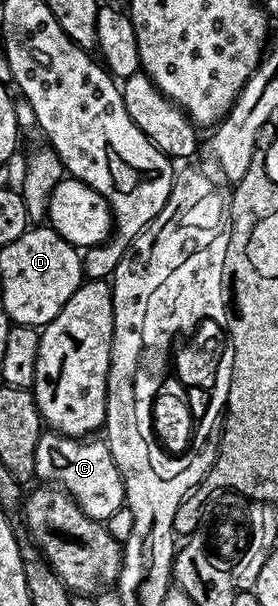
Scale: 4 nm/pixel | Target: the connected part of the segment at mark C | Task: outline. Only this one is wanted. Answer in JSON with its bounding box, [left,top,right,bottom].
[35,430,126,522]

